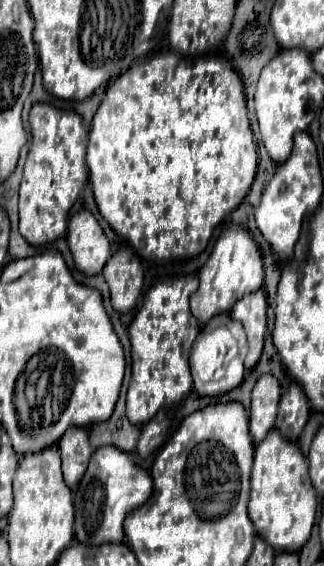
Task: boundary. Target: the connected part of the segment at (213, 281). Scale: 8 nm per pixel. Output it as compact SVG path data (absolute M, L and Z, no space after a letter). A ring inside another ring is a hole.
M227 229L217 239L209 261L199 271L199 291L191 297L191 313L203 327L215 313L229 313L239 297L263 287L263 259L253 237L245 229Z

